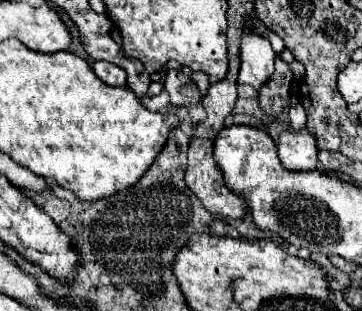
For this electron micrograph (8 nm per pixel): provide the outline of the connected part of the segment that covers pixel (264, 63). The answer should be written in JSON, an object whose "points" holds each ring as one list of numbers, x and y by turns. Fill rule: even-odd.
{"points":[[248,31,242,37,240,45,240,75,238,85,250,85,256,91,272,77,276,53,270,47,270,41]]}

